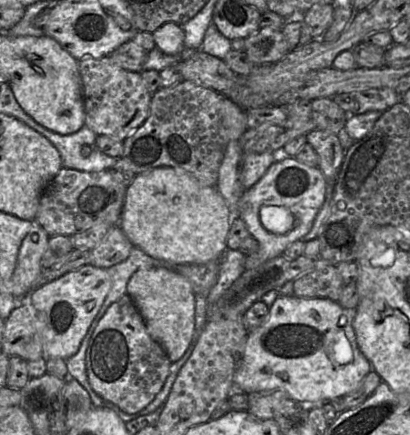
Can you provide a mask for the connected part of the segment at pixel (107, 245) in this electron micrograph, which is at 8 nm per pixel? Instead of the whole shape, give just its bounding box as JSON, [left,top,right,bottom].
[89,226,133,269]

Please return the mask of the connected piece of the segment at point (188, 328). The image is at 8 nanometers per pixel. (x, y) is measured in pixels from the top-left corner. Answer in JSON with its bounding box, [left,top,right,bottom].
[126,267,196,363]

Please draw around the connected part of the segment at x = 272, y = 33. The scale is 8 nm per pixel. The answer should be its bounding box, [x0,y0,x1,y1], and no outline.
[244,28,290,66]

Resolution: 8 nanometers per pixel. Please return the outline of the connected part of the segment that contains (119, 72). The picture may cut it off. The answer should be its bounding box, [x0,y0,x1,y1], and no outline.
[78,57,152,141]

